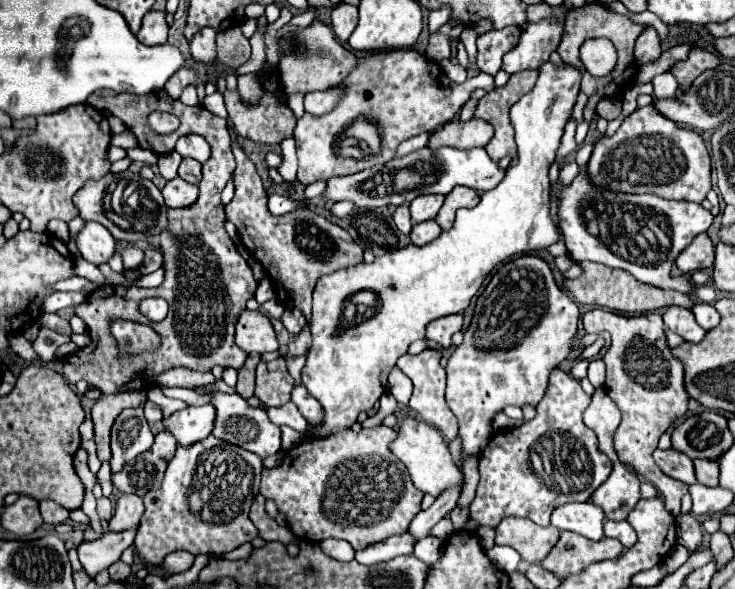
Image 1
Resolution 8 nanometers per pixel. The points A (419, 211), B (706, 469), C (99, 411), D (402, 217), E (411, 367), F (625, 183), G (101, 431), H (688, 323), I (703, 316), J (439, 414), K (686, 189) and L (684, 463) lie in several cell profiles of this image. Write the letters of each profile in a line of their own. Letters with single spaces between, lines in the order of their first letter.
A
B
C G
D
E J
F K
H
I
L

